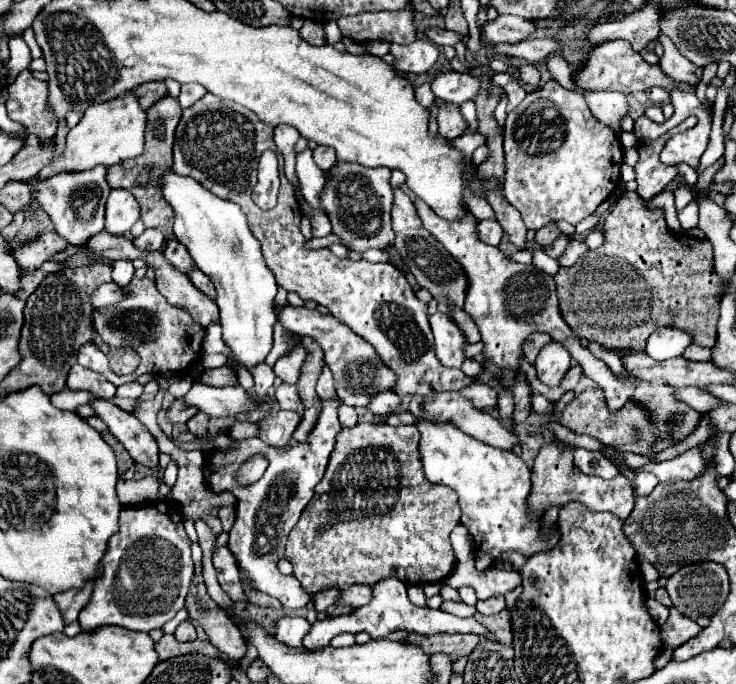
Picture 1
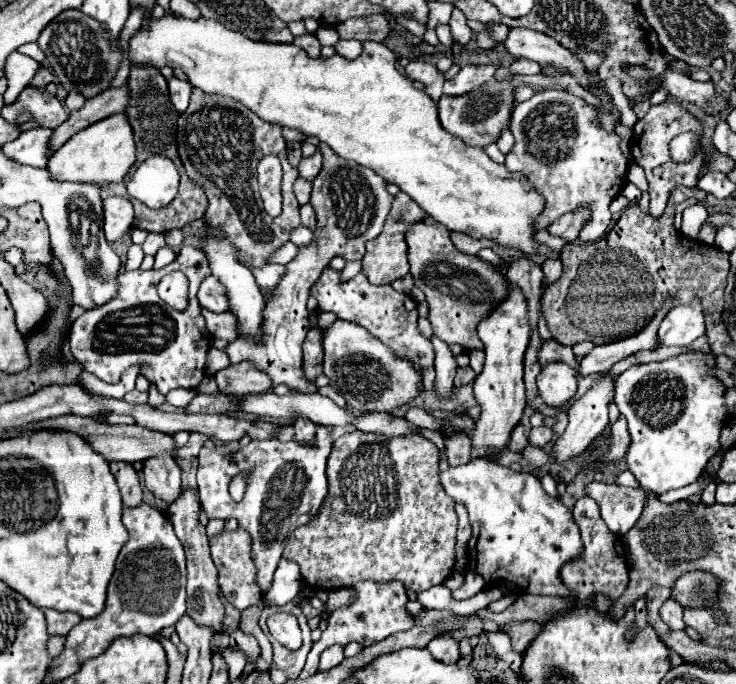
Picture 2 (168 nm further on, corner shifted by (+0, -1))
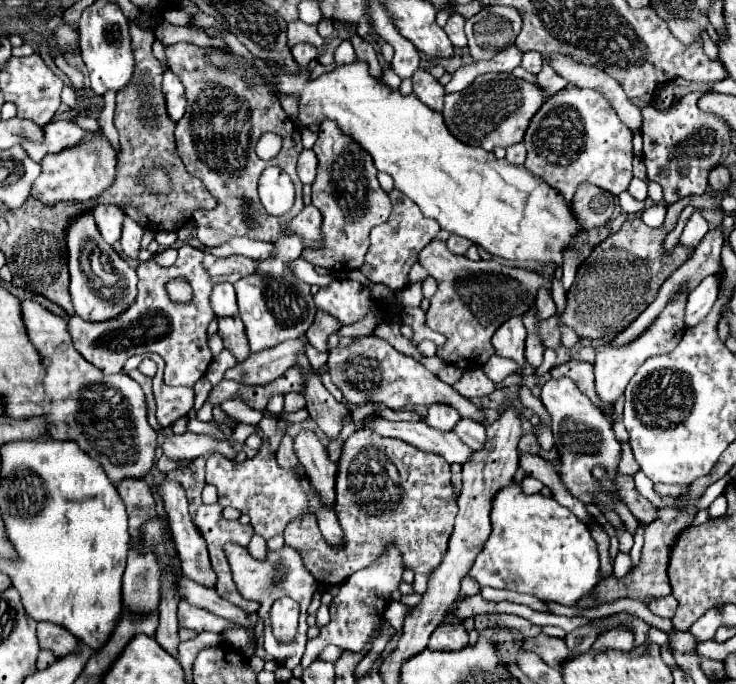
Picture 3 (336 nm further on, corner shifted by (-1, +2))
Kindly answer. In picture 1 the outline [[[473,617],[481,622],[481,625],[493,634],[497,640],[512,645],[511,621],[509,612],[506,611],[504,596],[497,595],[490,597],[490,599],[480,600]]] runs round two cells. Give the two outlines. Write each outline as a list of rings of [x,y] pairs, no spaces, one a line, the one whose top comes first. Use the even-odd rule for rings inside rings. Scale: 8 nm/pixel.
[[[501,595],[490,597],[490,599],[486,600],[480,600],[476,608],[476,612],[486,616],[492,616],[504,610],[506,610],[506,600],[504,596]]]
[[[500,611],[500,613],[492,616],[486,616],[475,612],[473,617],[475,620],[478,620],[478,622],[481,622],[481,625],[493,634],[497,640],[512,645],[513,635],[508,611]]]

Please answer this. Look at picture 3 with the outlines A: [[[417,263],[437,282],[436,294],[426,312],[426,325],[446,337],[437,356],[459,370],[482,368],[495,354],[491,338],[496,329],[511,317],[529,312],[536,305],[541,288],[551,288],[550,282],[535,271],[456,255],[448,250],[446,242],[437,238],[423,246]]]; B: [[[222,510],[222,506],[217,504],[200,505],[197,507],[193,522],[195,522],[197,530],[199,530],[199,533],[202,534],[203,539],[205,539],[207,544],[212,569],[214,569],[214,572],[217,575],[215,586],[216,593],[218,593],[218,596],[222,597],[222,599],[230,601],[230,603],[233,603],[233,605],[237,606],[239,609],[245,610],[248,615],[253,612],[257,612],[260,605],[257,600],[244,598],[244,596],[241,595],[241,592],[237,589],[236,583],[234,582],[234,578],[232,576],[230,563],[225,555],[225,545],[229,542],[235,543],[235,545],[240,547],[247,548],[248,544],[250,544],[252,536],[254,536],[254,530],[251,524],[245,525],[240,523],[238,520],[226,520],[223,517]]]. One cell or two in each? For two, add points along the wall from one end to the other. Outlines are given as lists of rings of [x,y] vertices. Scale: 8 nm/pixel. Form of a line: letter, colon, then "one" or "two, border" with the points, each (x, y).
A: one
B: one

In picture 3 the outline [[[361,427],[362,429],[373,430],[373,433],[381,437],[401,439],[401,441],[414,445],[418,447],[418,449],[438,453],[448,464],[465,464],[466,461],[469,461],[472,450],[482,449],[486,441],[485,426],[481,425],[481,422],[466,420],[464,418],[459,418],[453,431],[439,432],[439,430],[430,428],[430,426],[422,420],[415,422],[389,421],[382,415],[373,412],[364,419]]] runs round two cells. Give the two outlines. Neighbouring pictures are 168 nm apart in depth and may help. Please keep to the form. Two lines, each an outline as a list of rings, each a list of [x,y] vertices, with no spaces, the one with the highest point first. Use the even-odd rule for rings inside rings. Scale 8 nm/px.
[[[370,413],[364,419],[362,429],[373,430],[381,437],[401,439],[418,449],[438,453],[448,464],[463,465],[469,461],[472,449],[465,445],[456,433],[439,432],[422,420],[415,422],[389,421],[380,414]]]
[[[459,418],[453,428],[453,433],[456,433],[458,438],[472,450],[482,449],[482,446],[485,445],[486,429],[481,422]]]

